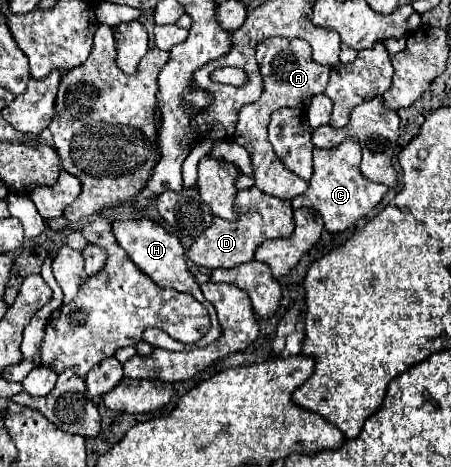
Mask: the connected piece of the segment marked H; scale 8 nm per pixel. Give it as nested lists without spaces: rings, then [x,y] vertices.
[[[136,218],[136,220],[116,220],[114,222],[114,236],[118,240],[118,244],[126,250],[128,258],[134,260],[134,264],[144,272],[148,274],[158,286],[162,288],[174,288],[174,290],[180,290],[180,292],[188,292],[188,294],[196,294],[196,300],[202,302],[208,312],[210,312],[210,330],[204,338],[200,338],[200,342],[196,342],[194,346],[202,348],[210,342],[214,342],[218,336],[220,336],[220,324],[218,324],[218,318],[216,318],[216,310],[210,302],[206,302],[206,298],[202,296],[200,292],[200,286],[194,278],[194,274],[188,270],[188,264],[186,264],[186,258],[184,258],[184,248],[180,244],[180,240],[170,234],[168,230],[164,230],[158,222],[150,220],[150,218]]]

